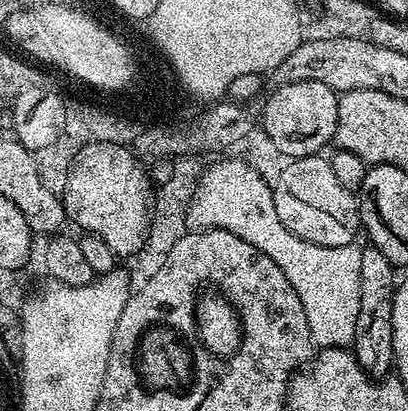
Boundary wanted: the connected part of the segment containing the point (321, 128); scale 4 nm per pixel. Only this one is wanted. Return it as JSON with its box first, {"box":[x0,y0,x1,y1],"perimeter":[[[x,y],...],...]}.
{"box":[261,81,339,159],"perimeter":[[[301,81],[289,83],[288,85],[276,85],[266,94],[267,102],[261,105],[261,129],[271,140],[271,145],[279,153],[284,153],[284,158],[294,159],[297,157],[314,157],[324,152],[323,148],[332,144],[337,127],[337,103],[339,94],[334,89],[325,87],[325,83],[313,83],[312,81]]]}

